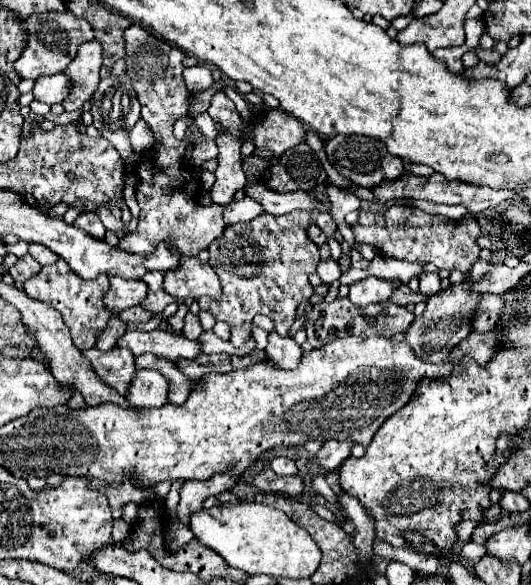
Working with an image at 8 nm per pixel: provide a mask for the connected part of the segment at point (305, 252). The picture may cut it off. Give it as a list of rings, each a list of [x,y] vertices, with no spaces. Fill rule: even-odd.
[[[291,211],[289,215],[281,215],[281,217],[261,213],[259,217],[255,217],[251,221],[227,227],[223,231],[223,235],[209,245],[209,265],[215,269],[215,273],[219,275],[219,279],[223,283],[223,295],[217,301],[197,299],[197,303],[199,303],[201,311],[209,311],[217,321],[225,321],[231,325],[231,343],[235,347],[241,347],[249,339],[251,321],[257,313],[271,317],[275,323],[275,331],[281,337],[289,337],[297,307],[313,295],[313,287],[309,283],[309,273],[313,273],[319,263],[319,247],[307,235],[307,229],[313,223],[315,221],[309,211]]]

